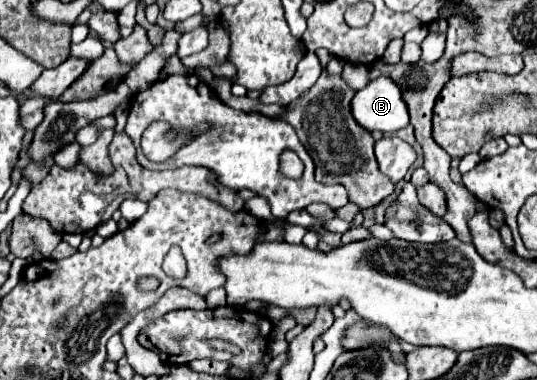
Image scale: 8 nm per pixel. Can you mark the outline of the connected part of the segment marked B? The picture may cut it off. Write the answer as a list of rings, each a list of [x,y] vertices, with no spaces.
[[[378,77],[360,89],[352,99],[352,113],[362,127],[382,133],[400,131],[410,121],[402,91],[388,77]]]

